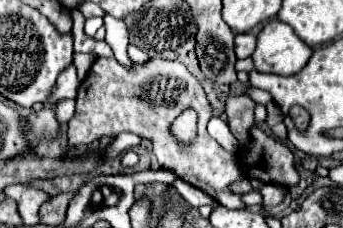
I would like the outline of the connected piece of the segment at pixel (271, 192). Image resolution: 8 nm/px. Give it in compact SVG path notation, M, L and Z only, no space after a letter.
M265 185L263 189L261 189L261 195L263 195L263 205L267 207L267 205L277 205L277 203L281 203L281 199L283 199L283 195L285 195L285 189L281 189L281 187L275 187L275 185Z

